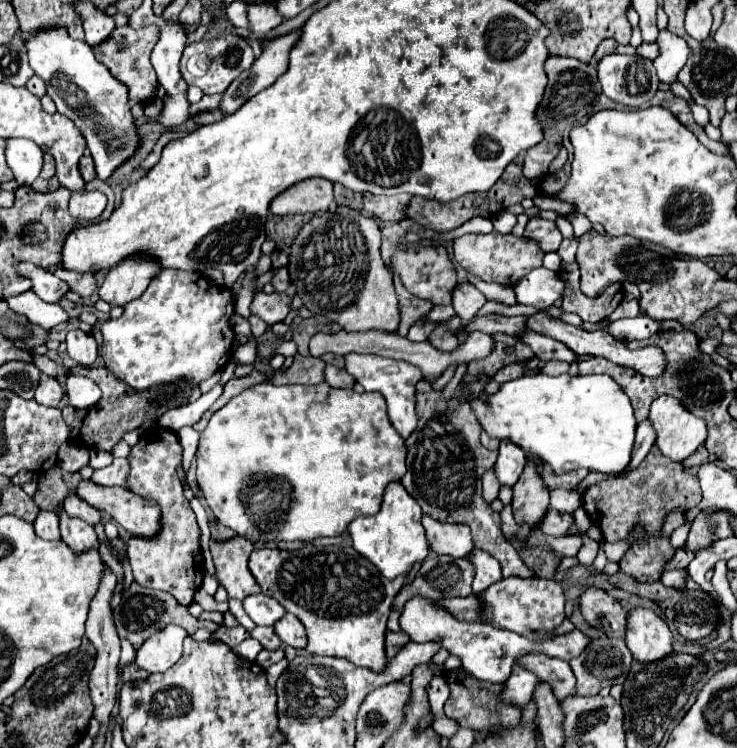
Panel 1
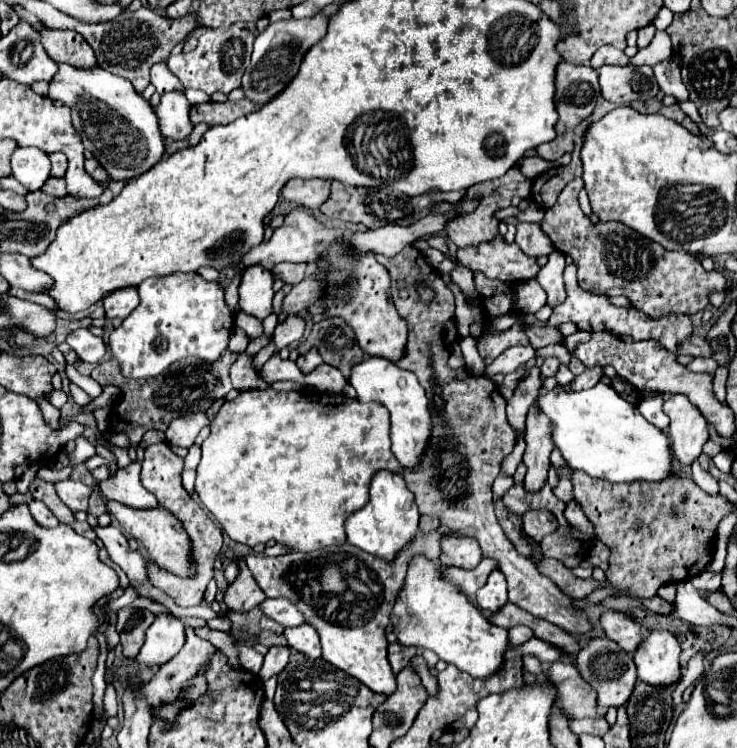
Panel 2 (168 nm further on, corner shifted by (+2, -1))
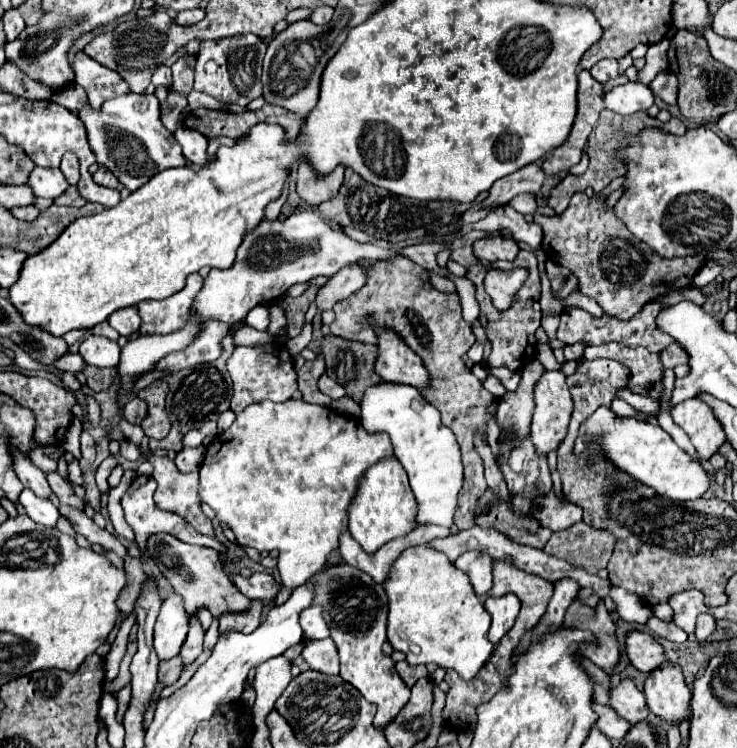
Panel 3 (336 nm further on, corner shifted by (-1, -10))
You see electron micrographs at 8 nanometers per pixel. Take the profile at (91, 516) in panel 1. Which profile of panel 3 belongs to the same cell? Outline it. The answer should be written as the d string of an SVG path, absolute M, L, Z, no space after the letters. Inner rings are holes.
M49 471L45 477L47 477L49 485L51 485L51 491L59 497L61 503L73 503L75 507L83 509L83 501L73 493L73 487L57 471Z

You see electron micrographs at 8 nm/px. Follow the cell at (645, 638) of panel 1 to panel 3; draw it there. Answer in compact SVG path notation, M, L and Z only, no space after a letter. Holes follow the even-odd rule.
M665 663L659 671L649 673L645 681L645 697L653 715L669 725L679 725L689 717L691 691L685 687L679 665Z

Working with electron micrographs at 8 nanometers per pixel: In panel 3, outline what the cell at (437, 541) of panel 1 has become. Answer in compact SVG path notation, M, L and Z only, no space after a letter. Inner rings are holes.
M467 551L455 561L455 567L467 573L477 597L489 597L489 591L493 587L493 559L487 553Z

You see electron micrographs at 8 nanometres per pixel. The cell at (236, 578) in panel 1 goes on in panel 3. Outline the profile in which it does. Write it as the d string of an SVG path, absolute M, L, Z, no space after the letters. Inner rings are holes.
M251 601L249 611L245 611L245 615L221 615L219 633L229 633L229 631L251 633L257 629L257 623L261 623L261 603Z

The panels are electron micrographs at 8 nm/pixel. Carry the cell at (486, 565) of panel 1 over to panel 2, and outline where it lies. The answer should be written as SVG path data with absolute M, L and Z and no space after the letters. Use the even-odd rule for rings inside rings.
M492 570L486 584L476 592L476 602L480 608L488 612L496 612L502 604L506 604L508 592L506 592L506 580L500 570Z

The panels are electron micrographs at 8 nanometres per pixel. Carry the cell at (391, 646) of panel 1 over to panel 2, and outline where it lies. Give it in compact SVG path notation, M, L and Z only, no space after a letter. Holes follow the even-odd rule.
M400 642L390 644L388 646L388 660L390 660L390 666L392 666L394 674L398 674L404 666L408 666L414 654L416 654L414 646L404 646Z

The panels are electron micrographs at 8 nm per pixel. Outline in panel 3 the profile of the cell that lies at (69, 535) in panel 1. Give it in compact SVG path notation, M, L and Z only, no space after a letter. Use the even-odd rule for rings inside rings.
M9 443L9 453L11 453L11 457L13 457L13 469L15 469L19 481L21 481L25 487L29 487L31 491L35 491L35 495L49 497L51 487L49 487L49 483L47 483L47 479L45 479L45 473L43 473L41 469L37 469L37 467L29 461L29 457L25 457L25 455L23 455L17 447L13 447L11 443Z

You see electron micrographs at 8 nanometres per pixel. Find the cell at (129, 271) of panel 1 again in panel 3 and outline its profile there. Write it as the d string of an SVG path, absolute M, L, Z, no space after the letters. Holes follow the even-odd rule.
M127 307L125 311L115 311L109 317L109 325L119 331L119 335L129 337L131 333L139 331L139 313L135 307Z

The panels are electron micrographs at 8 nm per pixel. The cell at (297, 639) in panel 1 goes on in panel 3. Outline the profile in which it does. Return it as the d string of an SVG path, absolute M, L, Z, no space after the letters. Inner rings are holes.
M321 639L321 641L303 641L303 659L309 663L313 671L325 673L325 675L339 675L339 655L333 639Z

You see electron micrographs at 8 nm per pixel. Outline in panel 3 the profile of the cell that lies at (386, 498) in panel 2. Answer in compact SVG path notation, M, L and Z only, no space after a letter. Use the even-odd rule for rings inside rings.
M385 457L363 473L363 477L359 479L357 493L351 499L347 513L349 513L351 535L369 553L381 549L387 541L395 537L407 535L417 525L415 523L417 503L407 481L407 473L401 467L397 457Z

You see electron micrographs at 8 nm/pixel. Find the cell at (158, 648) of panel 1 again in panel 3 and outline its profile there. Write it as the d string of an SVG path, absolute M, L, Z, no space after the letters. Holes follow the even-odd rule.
M169 593L163 599L157 623L155 623L155 651L159 659L173 659L187 635L187 613L183 607L183 597L179 593Z

